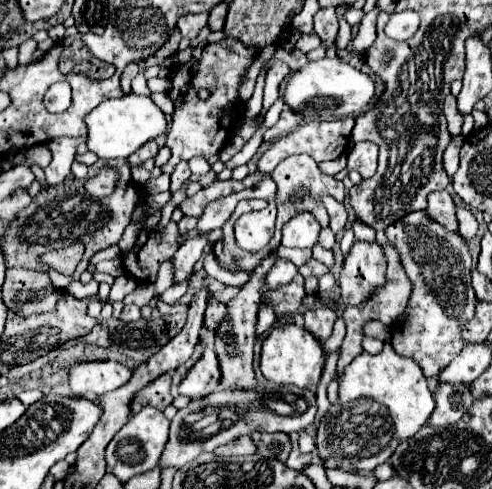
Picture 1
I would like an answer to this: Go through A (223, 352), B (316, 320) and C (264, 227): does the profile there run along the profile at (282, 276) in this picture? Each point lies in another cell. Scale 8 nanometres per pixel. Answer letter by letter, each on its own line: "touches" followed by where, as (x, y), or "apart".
A: touches (267, 275)
B: apart
C: apart

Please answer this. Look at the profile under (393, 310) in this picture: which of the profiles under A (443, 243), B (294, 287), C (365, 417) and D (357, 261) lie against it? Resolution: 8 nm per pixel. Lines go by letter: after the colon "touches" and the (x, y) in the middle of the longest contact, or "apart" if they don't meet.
A: touches (404, 272)
B: apart
C: touches (349, 362)
D: touches (377, 286)

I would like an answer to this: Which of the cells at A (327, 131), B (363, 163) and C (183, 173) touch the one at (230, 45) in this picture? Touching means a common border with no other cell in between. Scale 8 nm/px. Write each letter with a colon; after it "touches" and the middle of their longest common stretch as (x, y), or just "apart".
A: apart
B: apart
C: touches (177, 164)

